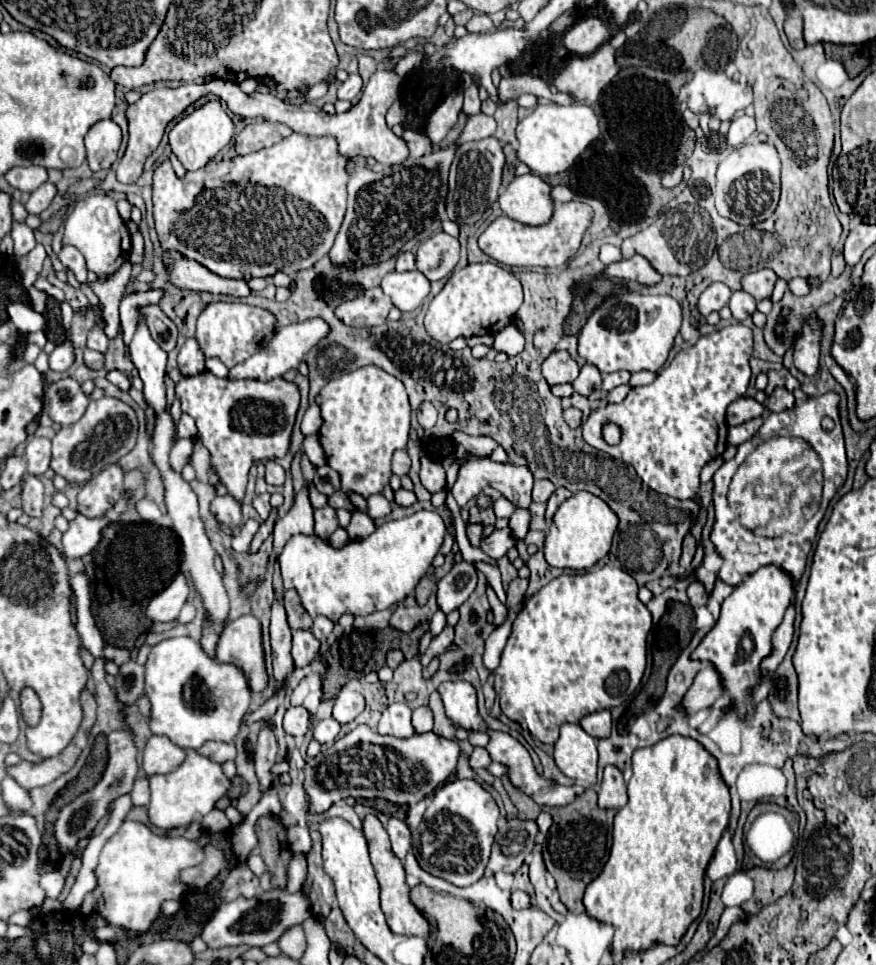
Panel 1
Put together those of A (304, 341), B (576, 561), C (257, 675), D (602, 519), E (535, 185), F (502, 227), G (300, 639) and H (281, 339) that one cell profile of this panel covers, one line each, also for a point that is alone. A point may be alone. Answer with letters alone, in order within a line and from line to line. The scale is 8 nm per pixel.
A H
B D
C
E
F
G

